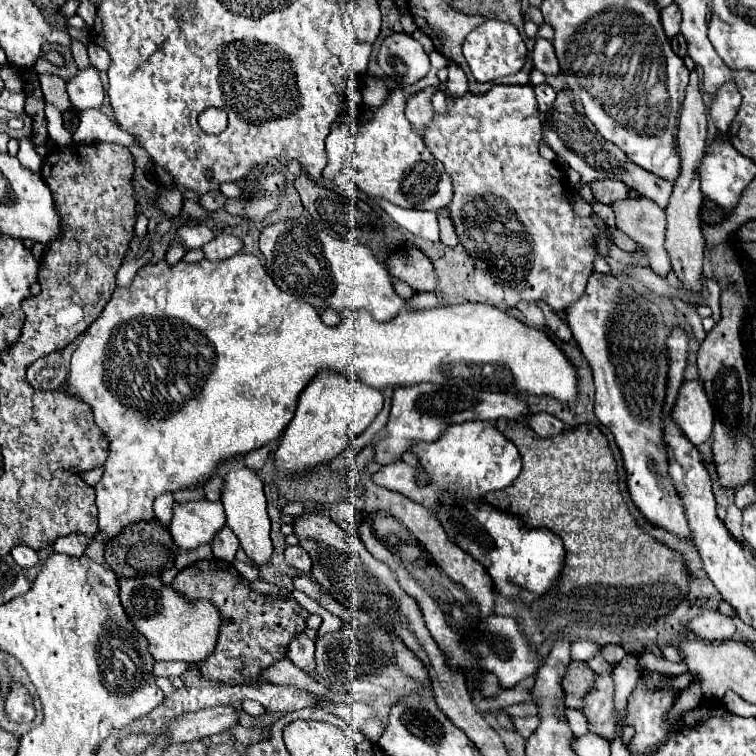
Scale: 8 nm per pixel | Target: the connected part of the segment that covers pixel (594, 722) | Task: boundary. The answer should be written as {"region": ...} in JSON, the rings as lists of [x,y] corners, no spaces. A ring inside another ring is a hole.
{"region":[[[600,674],[596,678],[596,690],[584,698],[584,716],[588,718],[590,732],[606,738],[608,742],[616,736],[616,716],[614,716],[614,682],[612,674]]]}

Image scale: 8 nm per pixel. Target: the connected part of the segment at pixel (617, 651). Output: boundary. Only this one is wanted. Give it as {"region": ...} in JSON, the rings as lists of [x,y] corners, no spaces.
{"region":[[[611,644],[611,647],[601,647],[600,653],[611,664],[616,664],[627,656],[627,652],[621,646],[615,644]]]}

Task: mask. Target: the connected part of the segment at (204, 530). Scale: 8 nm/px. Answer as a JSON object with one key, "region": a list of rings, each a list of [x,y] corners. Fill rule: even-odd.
{"region":[[[174,502],[170,532],[180,550],[192,550],[200,544],[210,544],[214,534],[226,524],[222,502],[184,504]]]}

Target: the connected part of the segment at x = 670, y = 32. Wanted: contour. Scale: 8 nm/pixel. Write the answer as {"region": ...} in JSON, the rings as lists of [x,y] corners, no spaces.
{"region":[[[670,4],[660,10],[660,22],[662,22],[662,28],[668,38],[674,38],[680,32],[680,20],[682,20],[682,16],[680,16],[680,10],[676,4]]]}

